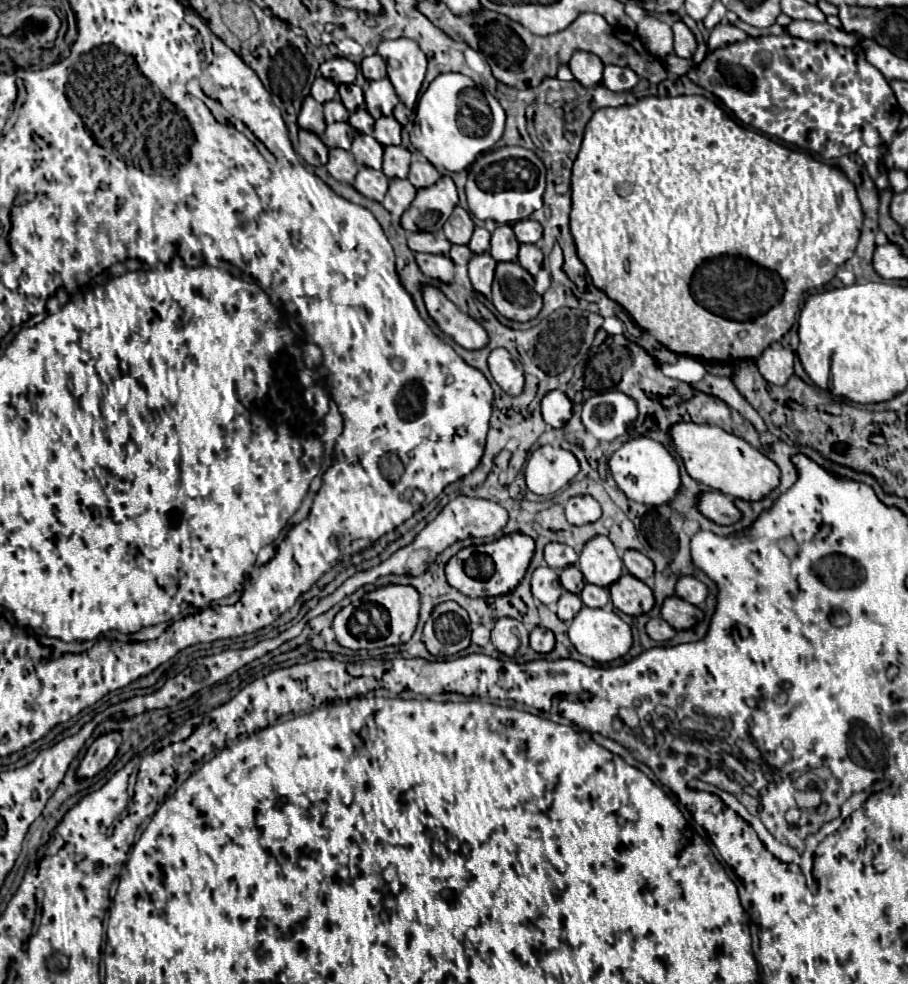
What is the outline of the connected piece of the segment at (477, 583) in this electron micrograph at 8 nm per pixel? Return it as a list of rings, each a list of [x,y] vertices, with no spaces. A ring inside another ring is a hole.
[[[522,533],[504,535],[502,539],[488,545],[474,545],[462,549],[448,561],[446,577],[454,589],[472,599],[508,595],[508,591],[512,591],[512,587],[518,587],[520,579],[526,575],[532,555],[534,555],[534,541],[528,535]]]

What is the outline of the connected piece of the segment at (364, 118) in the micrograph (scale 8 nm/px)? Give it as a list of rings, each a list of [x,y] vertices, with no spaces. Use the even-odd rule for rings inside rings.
[[[356,109],[352,115],[350,115],[350,121],[348,121],[354,129],[358,129],[360,133],[366,133],[370,135],[372,133],[372,127],[374,127],[374,119],[372,115],[366,111],[366,109]]]

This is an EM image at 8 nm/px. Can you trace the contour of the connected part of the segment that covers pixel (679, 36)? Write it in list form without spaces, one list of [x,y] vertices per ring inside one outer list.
[[[682,21],[674,23],[672,31],[674,31],[674,53],[678,57],[690,59],[694,55],[694,51],[696,51],[696,39],[694,39],[692,31]]]

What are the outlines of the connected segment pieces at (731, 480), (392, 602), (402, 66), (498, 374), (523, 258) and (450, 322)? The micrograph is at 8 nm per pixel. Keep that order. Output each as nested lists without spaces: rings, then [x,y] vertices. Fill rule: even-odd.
[[[678,423],[670,429],[670,435],[676,451],[684,461],[688,475],[708,489],[744,501],[760,501],[780,485],[780,469],[774,461],[770,461],[766,455],[762,455],[744,439],[726,433],[720,427]]]
[[[388,585],[382,589],[376,589],[372,593],[366,593],[360,599],[360,605],[348,605],[344,607],[332,623],[332,629],[336,633],[336,641],[352,651],[360,649],[378,649],[378,647],[390,647],[390,645],[402,645],[408,643],[416,623],[418,623],[418,611],[420,611],[420,595],[414,587],[404,585]]]
[[[412,39],[382,41],[378,55],[386,61],[387,77],[392,81],[400,101],[414,109],[426,73],[426,55]]]
[[[494,349],[488,357],[488,365],[494,381],[508,395],[516,397],[520,391],[524,391],[524,369],[506,349]]]
[[[520,245],[518,263],[530,273],[536,275],[542,267],[542,251],[536,245]]]
[[[424,287],[424,303],[438,327],[464,349],[482,349],[488,345],[488,333],[470,315],[464,315],[436,287]]]

